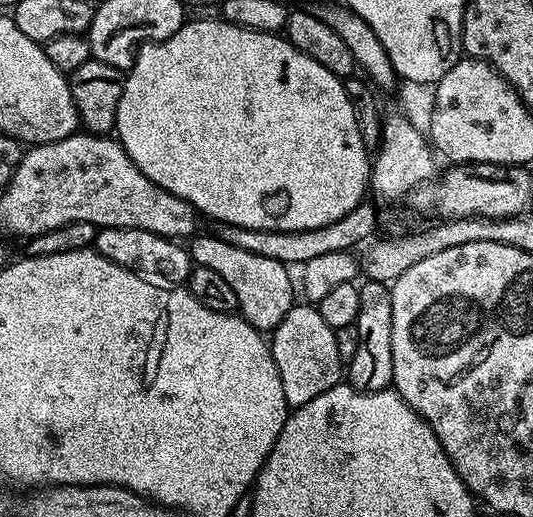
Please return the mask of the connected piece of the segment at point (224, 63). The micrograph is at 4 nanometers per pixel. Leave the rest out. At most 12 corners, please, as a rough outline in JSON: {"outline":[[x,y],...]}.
{"outline":[[279,33],[140,47],[115,137],[216,222],[365,201],[338,76]]}

